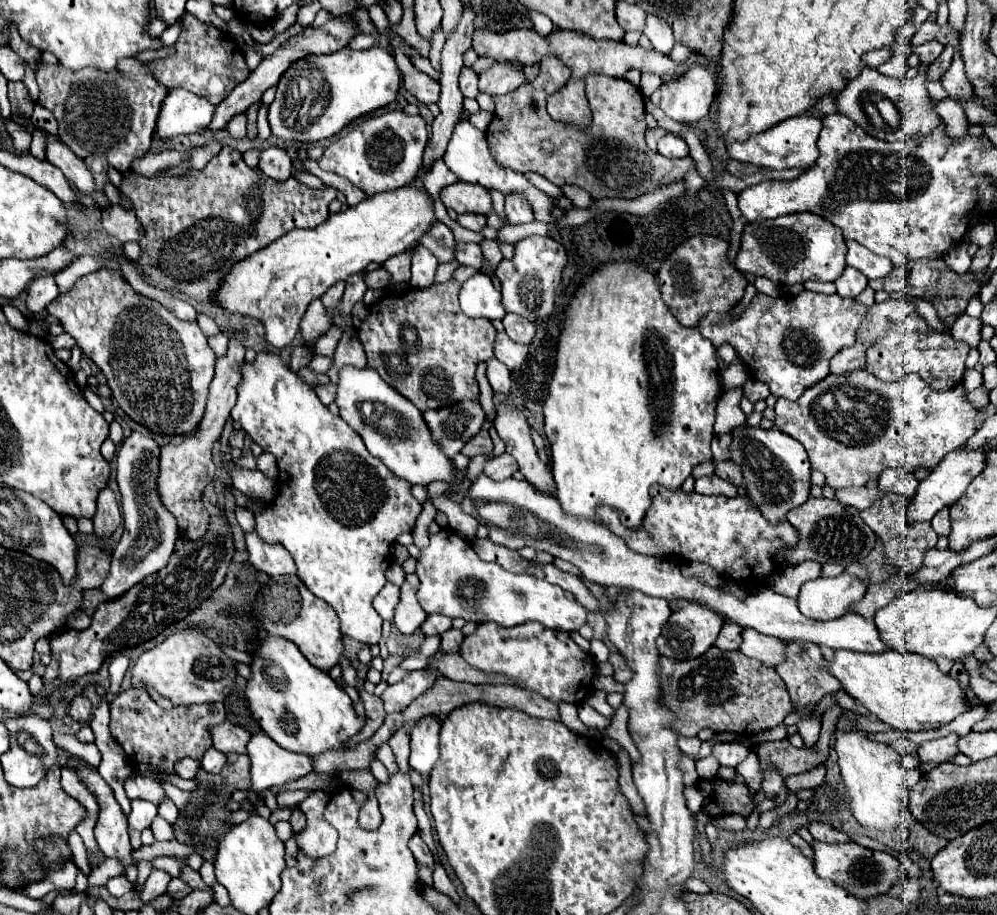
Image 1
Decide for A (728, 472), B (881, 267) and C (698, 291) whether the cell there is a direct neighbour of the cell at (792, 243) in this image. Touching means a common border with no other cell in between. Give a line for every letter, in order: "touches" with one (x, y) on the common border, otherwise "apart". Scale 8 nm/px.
A: apart
B: touches (845, 253)
C: touches (738, 270)

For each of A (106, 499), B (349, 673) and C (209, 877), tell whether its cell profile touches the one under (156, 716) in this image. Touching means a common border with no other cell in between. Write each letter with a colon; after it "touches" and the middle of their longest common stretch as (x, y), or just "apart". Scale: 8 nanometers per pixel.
A: apart
B: apart
C: apart

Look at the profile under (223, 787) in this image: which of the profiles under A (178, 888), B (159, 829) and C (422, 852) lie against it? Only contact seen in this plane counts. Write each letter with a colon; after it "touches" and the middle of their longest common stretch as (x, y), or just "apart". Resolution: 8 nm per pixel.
A: apart
B: touches (172, 831)
C: apart

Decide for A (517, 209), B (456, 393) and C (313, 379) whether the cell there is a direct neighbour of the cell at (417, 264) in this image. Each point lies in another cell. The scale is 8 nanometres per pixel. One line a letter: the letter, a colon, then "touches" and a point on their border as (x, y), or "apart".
A: apart
B: touches (421, 288)
C: apart

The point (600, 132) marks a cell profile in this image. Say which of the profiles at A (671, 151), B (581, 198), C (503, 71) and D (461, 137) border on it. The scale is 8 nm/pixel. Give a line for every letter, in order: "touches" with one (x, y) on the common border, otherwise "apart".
A: touches (671, 157)
B: touches (579, 187)
C: touches (509, 91)
D: touches (496, 160)

